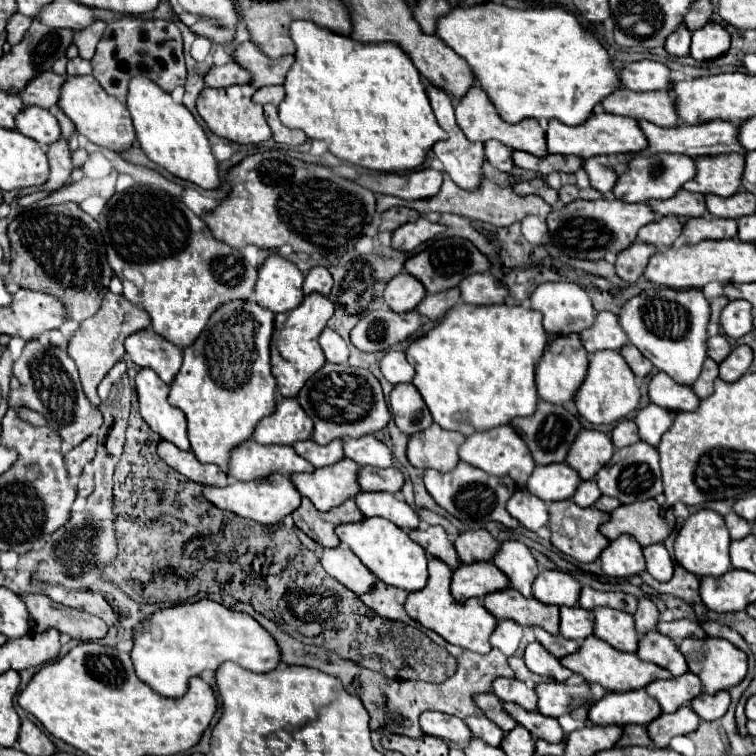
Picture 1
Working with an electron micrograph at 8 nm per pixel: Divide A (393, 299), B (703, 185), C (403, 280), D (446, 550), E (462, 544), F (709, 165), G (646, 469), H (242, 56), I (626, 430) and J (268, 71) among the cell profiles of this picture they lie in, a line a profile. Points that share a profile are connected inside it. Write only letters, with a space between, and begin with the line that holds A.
A C
B F
D
E
G
H J
I

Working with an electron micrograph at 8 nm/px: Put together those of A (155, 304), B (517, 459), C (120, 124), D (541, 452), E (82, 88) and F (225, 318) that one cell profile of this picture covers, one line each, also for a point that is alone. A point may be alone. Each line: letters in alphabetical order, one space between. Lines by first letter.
A
B
C E
D
F

